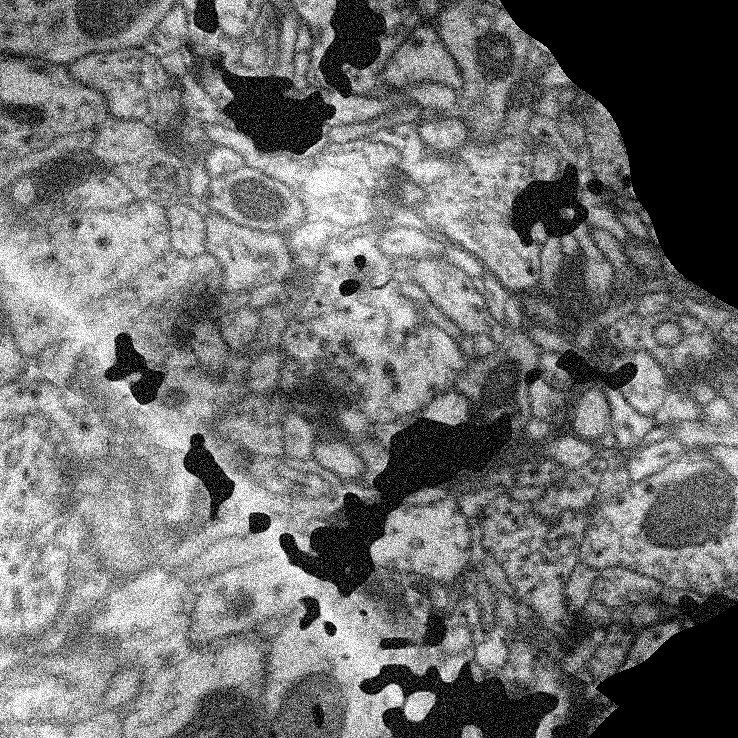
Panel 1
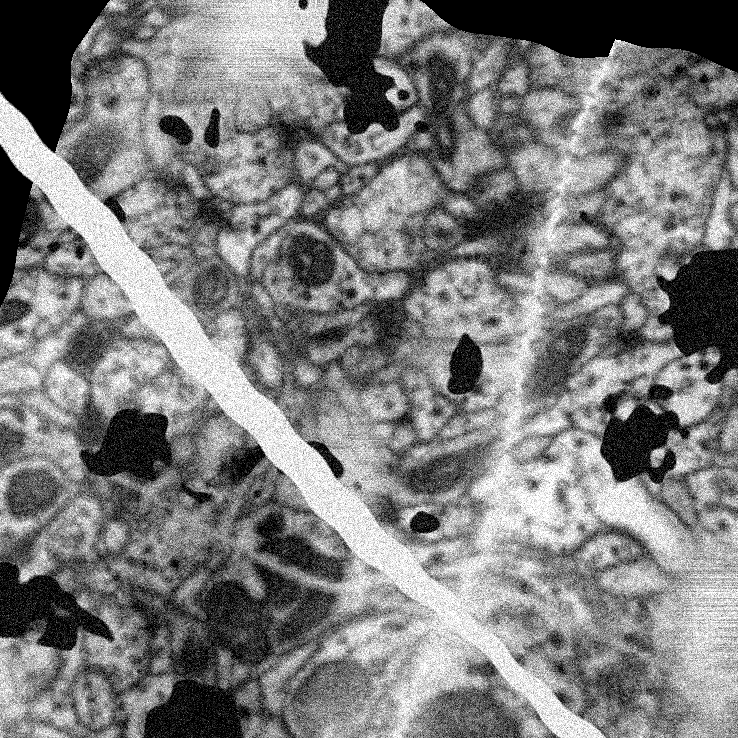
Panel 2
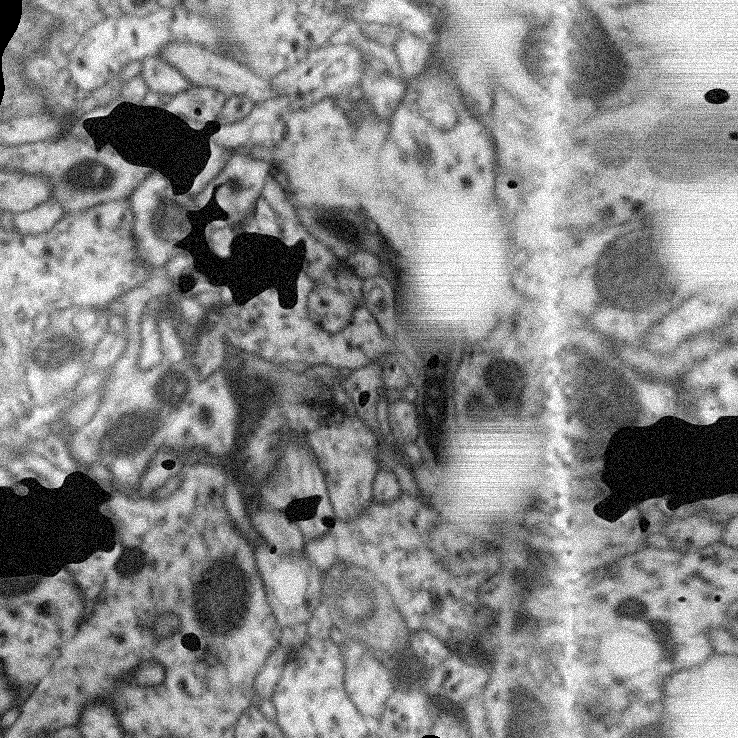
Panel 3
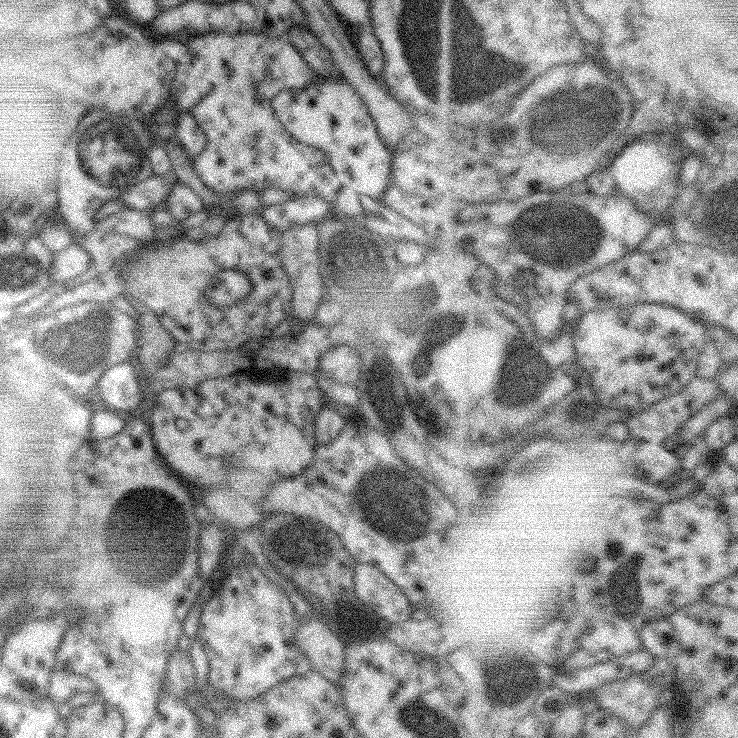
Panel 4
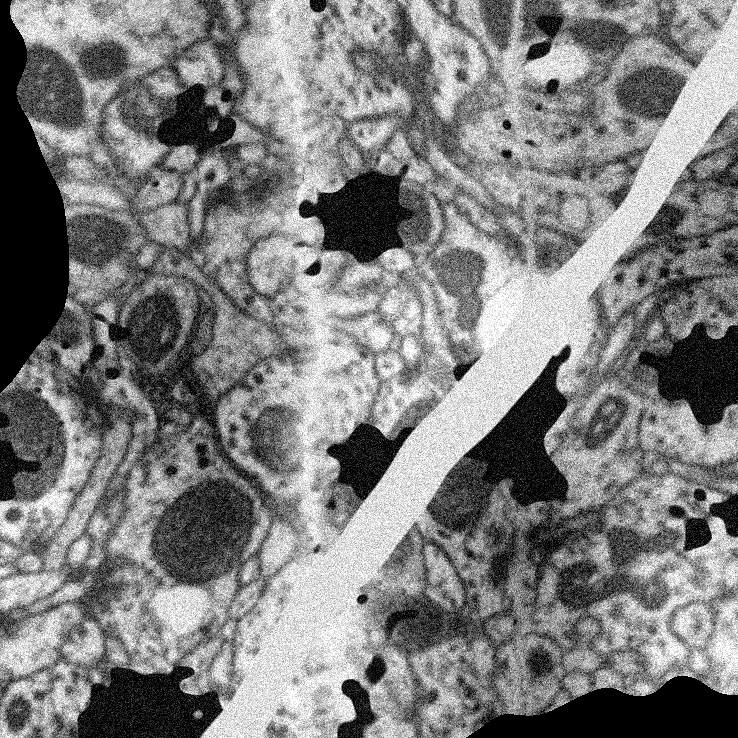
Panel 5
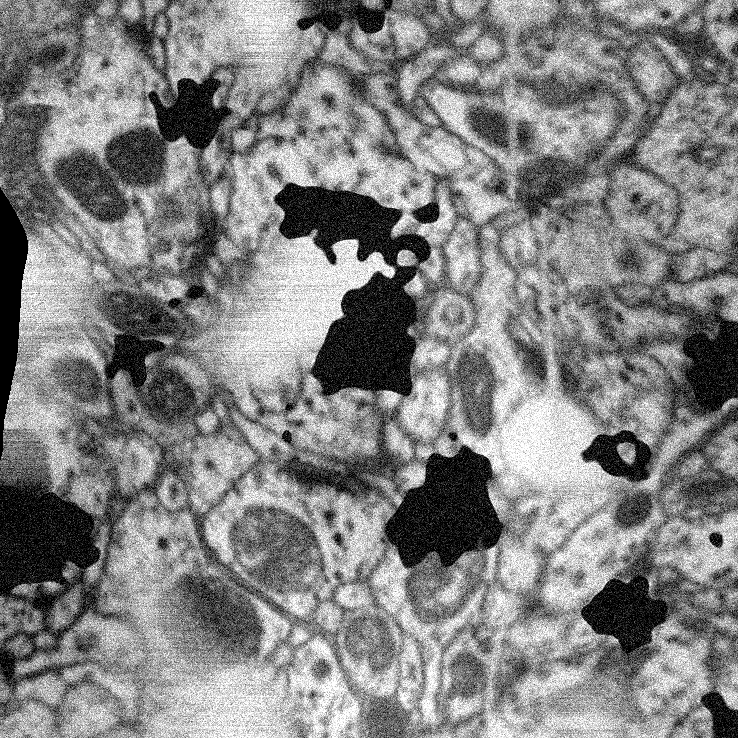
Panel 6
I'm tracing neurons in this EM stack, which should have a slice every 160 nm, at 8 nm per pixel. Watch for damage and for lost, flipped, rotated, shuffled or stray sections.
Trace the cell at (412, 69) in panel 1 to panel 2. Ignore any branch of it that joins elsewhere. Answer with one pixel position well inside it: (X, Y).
(240, 167)

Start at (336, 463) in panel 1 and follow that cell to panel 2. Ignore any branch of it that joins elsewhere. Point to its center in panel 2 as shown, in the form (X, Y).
(624, 368)

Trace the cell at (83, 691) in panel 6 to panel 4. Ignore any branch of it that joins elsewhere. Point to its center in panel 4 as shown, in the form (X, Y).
(63, 685)

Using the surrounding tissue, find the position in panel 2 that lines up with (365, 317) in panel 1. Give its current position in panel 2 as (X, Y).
(419, 365)

